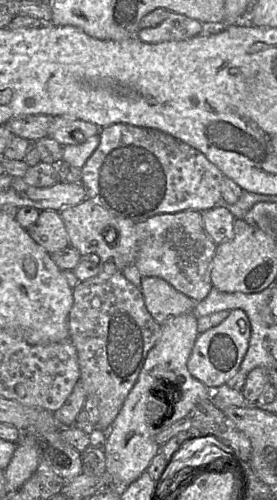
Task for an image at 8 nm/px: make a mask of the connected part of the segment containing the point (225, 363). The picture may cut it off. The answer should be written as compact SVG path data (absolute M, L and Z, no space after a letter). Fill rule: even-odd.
M242 309L231 310L219 325L199 333L187 361L189 373L208 388L219 388L227 383L240 368L250 339L250 322Z

